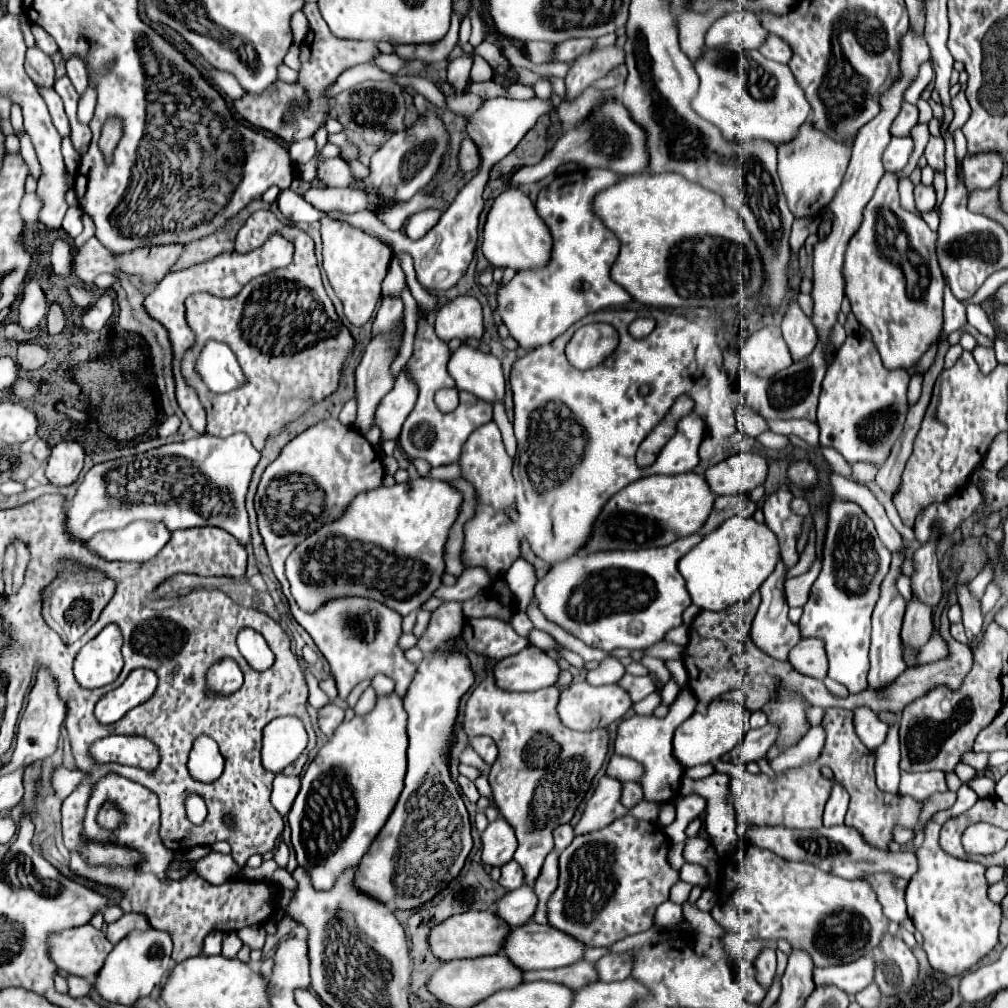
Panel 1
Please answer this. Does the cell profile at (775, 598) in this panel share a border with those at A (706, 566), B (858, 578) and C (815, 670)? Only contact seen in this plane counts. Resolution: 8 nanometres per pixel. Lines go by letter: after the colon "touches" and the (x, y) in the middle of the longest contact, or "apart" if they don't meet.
A: touches (769, 574)
B: touches (800, 631)
C: touches (792, 649)

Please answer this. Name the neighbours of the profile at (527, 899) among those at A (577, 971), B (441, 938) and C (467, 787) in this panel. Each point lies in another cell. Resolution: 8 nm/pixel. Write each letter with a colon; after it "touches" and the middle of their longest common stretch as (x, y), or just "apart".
A: apart
B: touches (502, 919)
C: apart

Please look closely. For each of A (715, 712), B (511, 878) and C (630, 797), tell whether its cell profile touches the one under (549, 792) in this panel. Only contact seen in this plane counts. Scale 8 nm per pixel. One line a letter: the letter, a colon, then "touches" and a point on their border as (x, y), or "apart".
A: apart
B: touches (520, 868)
C: apart

